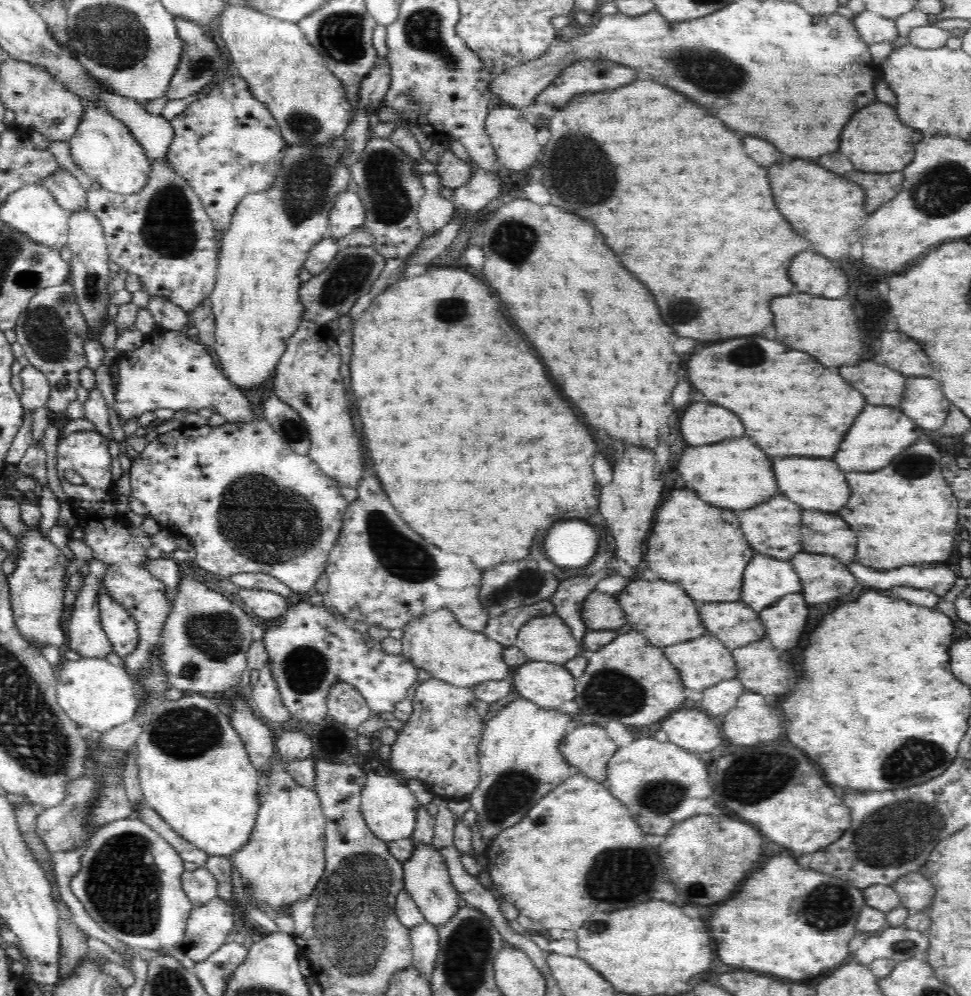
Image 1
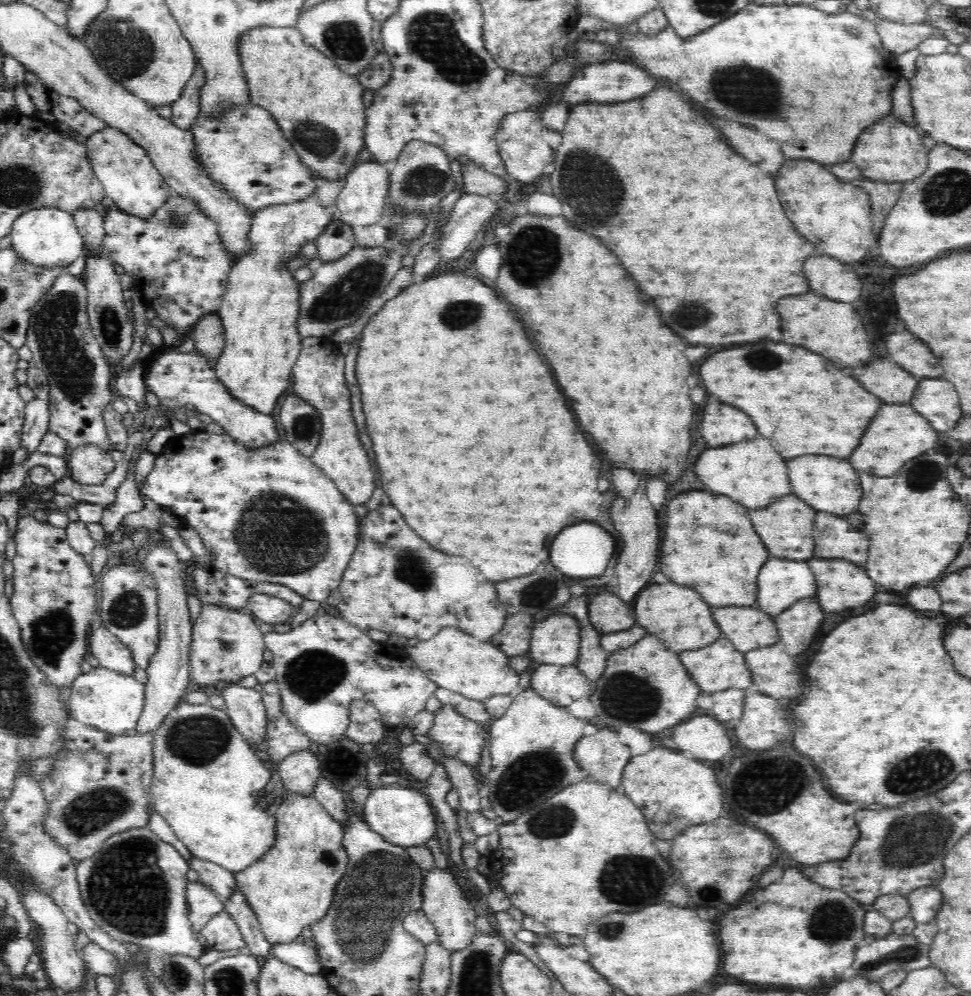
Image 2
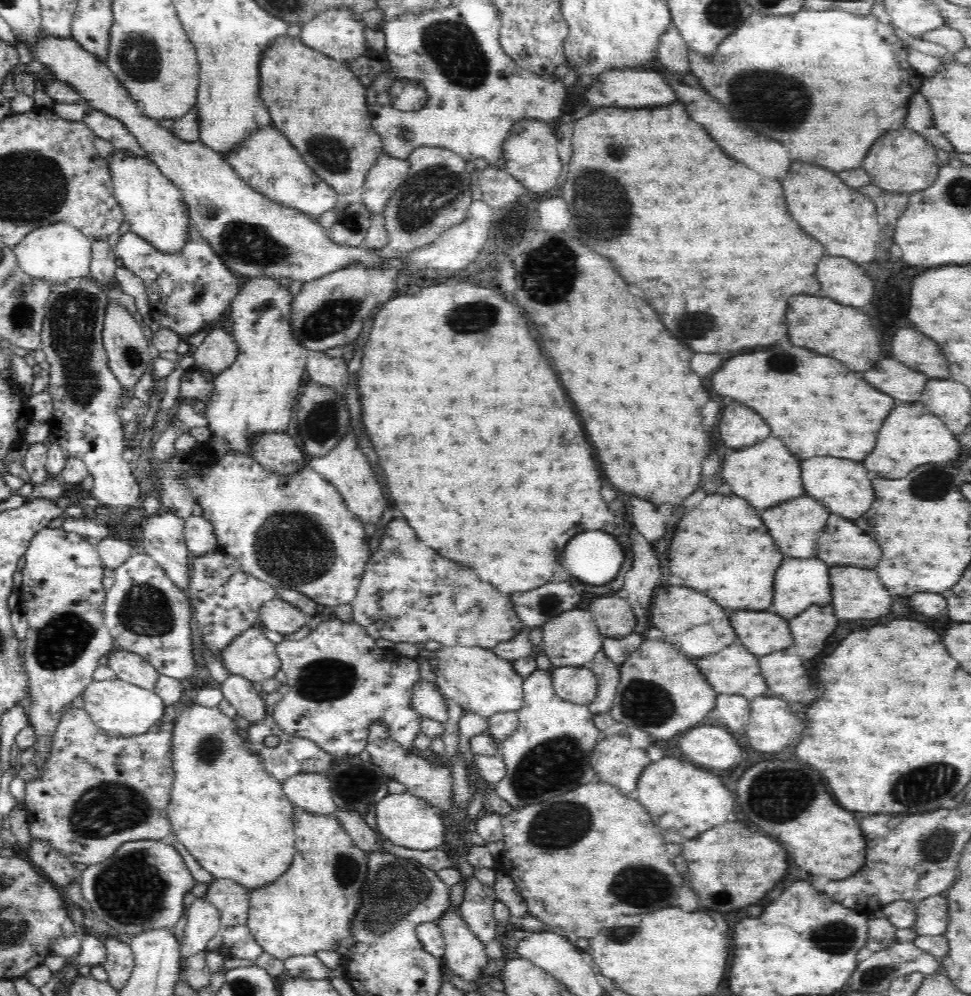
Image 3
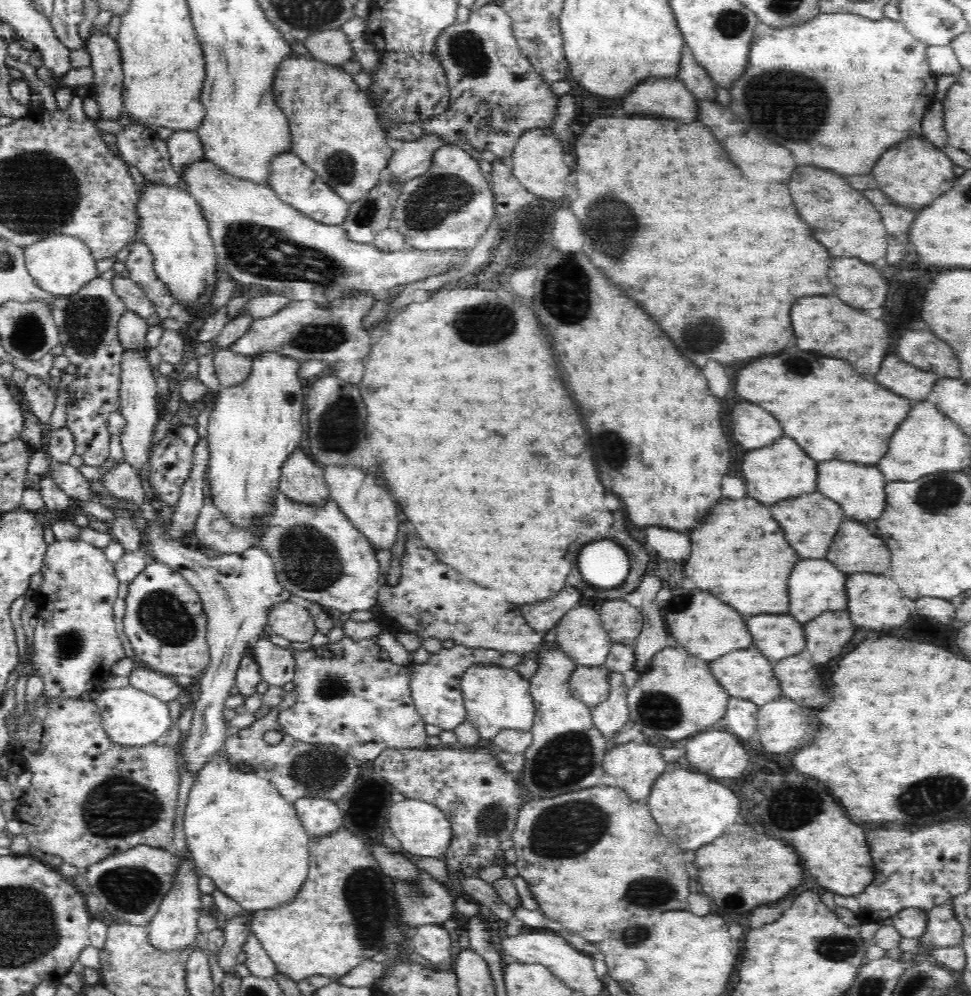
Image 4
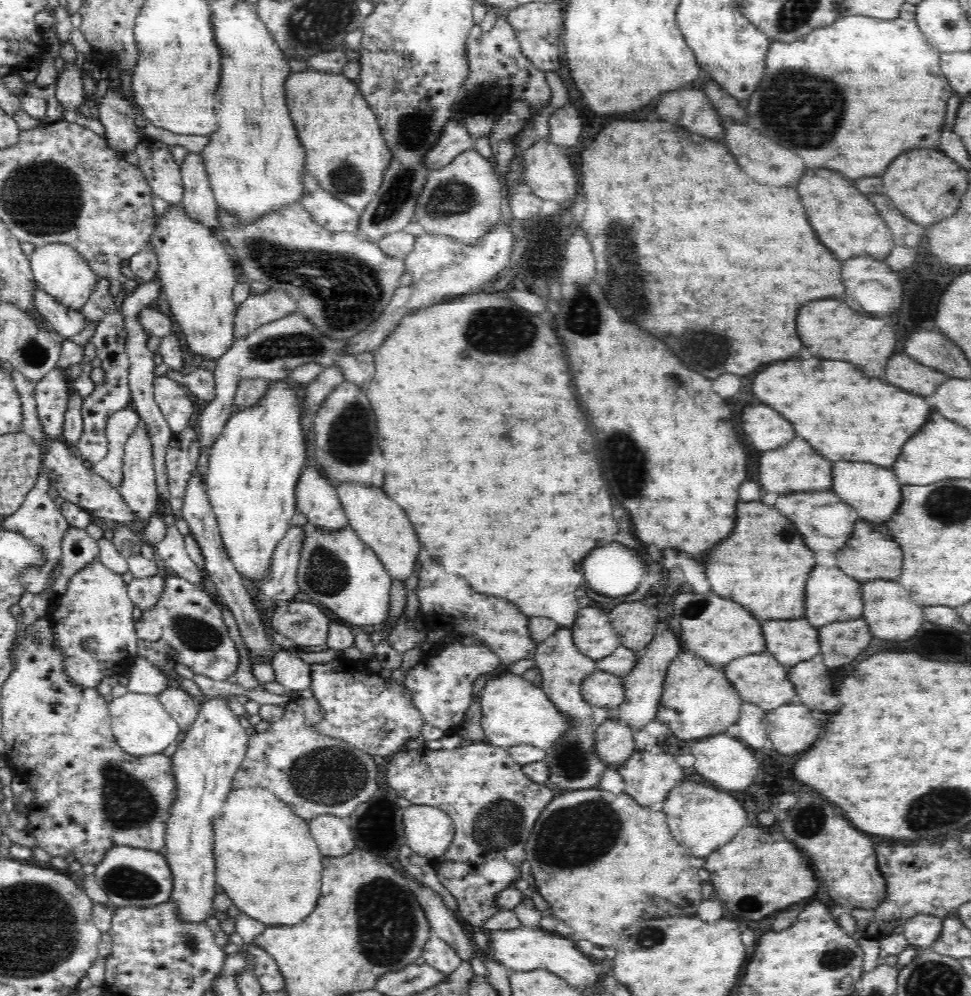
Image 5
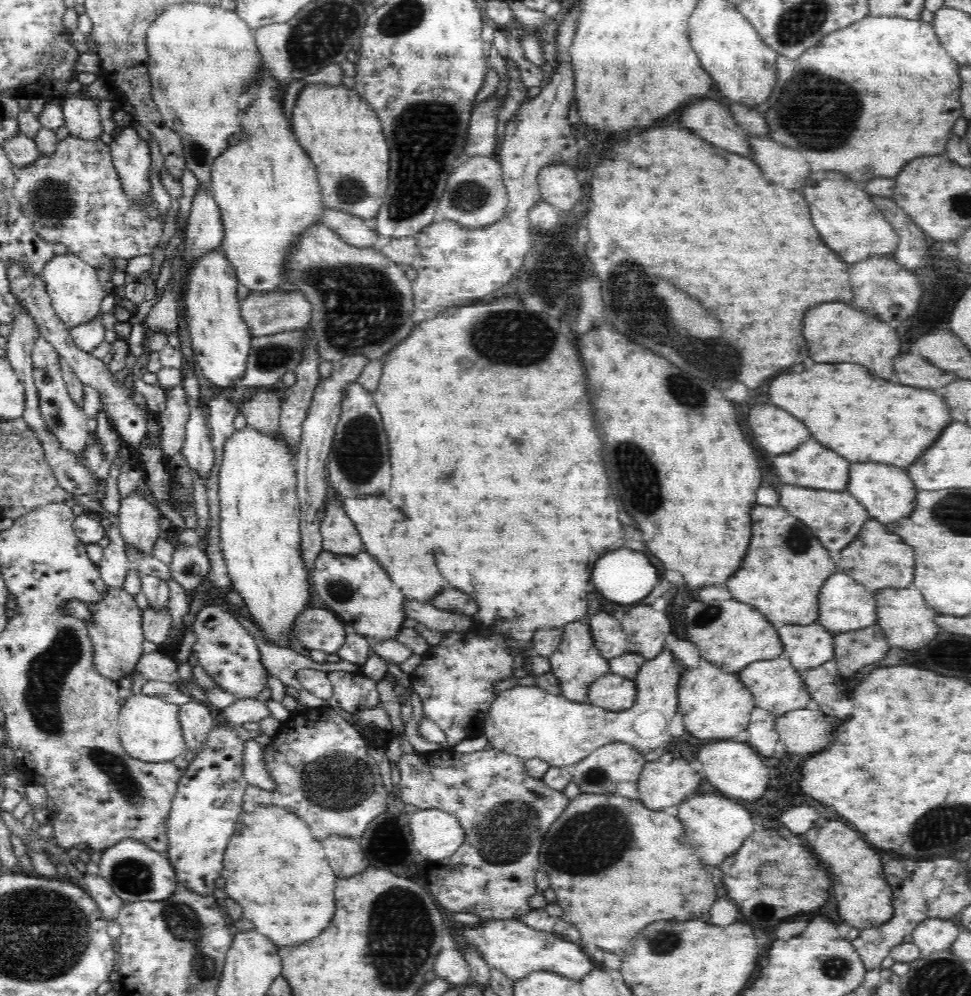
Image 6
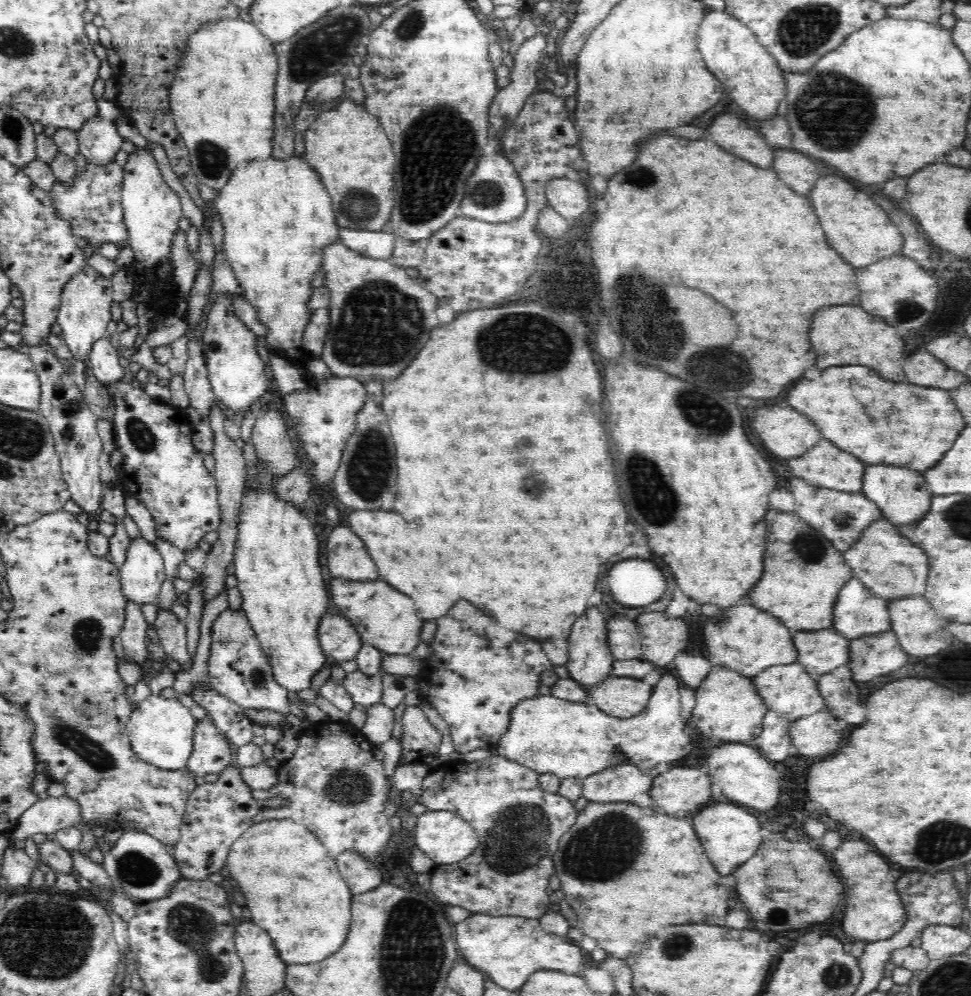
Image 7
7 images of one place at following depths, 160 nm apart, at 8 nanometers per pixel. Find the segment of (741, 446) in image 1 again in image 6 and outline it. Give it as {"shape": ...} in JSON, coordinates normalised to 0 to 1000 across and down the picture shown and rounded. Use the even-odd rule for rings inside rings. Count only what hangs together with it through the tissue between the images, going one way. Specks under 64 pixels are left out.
{"shape":[[[836,440],[813,455],[797,458],[795,468],[801,482],[812,488],[859,494],[867,494],[871,490],[873,464],[863,460],[863,456],[855,456],[855,452],[847,452],[847,448],[842,448],[842,444],[838,444]]]}

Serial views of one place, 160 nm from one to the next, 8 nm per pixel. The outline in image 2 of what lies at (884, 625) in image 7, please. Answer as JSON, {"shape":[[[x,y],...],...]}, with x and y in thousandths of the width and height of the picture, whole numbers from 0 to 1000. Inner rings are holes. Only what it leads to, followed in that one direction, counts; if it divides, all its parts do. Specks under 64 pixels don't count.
{"shape":[[[791,558],[779,578],[777,608],[797,618],[823,600],[839,598],[839,582],[829,563]]]}

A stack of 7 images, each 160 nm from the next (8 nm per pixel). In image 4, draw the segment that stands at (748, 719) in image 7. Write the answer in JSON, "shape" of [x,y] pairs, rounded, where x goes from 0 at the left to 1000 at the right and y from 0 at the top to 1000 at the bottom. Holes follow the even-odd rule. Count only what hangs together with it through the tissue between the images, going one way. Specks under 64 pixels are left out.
{"shape":[[[686,648],[677,653],[666,672],[656,676],[655,684],[646,691],[648,724],[665,732],[666,736],[690,743],[702,743],[731,732],[748,717],[752,699],[733,679],[728,666],[698,649]]]}

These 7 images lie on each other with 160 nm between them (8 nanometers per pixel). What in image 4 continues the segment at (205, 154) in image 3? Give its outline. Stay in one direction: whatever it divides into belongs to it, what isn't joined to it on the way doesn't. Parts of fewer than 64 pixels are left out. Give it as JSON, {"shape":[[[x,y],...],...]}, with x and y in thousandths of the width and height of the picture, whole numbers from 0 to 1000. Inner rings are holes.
{"shape":[[[210,157],[189,166],[183,175],[183,181],[205,205],[225,266],[231,268],[242,282],[257,286],[268,285],[278,293],[295,297],[300,302],[323,301],[338,307],[342,301],[348,301],[352,297],[356,299],[367,290],[379,292],[390,302],[410,285],[422,285],[462,271],[474,271],[480,265],[482,253],[488,249],[450,249],[447,252],[418,249],[395,253],[381,244],[365,244],[356,240],[356,234],[352,232],[350,225],[327,223],[288,201],[274,186],[239,176]]]}

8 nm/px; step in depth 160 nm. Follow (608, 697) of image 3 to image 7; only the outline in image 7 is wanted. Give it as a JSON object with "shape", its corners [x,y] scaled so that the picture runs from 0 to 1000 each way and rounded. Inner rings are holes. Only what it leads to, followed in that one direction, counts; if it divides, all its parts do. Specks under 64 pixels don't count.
{"shape":[[[649,764],[624,768],[617,774],[598,782],[598,799],[607,804],[651,805],[657,797],[668,795],[671,789],[666,773]]]}

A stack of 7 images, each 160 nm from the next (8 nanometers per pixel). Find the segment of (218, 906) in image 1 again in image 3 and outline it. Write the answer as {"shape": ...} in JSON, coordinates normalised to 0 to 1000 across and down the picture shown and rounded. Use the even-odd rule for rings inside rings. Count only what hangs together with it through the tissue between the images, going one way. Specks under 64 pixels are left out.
{"shape":[[[254,927],[229,929],[226,939],[229,942],[229,958],[260,965],[270,958],[271,954],[257,936]]]}

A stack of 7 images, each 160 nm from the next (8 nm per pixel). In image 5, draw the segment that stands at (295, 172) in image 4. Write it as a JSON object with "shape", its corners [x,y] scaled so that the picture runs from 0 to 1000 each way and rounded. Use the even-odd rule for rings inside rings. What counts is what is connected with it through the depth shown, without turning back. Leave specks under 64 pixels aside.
{"shape":[[[314,169],[310,171],[310,188],[313,190],[306,203],[323,223],[341,233],[369,233],[371,212],[332,189]]]}

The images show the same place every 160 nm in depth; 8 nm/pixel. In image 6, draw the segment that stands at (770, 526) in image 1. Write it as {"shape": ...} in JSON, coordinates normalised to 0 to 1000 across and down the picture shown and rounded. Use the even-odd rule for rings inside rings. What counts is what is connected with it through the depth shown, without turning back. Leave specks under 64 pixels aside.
{"shape":[[[807,487],[801,496],[803,508],[807,508],[818,520],[830,526],[838,538],[842,536],[842,544],[853,553],[871,550],[884,538],[888,525],[896,521],[892,511],[871,492],[859,494]]]}

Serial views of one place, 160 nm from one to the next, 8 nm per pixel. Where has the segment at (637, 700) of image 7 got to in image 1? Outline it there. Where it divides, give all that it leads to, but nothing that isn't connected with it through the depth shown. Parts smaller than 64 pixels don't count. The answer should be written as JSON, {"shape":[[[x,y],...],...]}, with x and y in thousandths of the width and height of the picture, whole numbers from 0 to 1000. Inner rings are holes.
{"shape":[[[542,664],[531,669],[527,681],[528,700],[537,700],[549,705],[562,714],[574,714],[580,705],[592,701],[592,682],[580,668],[572,668],[560,664]]]}

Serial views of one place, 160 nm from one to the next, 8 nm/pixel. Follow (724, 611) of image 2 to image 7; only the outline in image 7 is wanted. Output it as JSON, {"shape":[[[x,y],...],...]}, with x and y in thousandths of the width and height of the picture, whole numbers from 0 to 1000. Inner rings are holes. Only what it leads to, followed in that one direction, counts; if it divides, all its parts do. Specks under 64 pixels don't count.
{"shape":[[[858,631],[817,634],[819,663],[837,682],[872,667],[872,641]]]}

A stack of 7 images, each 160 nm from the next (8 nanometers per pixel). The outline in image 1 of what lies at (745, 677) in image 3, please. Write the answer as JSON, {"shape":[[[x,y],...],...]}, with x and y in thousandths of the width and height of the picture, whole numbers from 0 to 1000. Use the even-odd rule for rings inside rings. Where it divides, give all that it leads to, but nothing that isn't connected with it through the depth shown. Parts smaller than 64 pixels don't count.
{"shape":[[[727,635],[719,641],[706,642],[690,649],[681,651],[683,659],[698,674],[699,683],[704,692],[723,695],[726,691],[742,684],[756,681],[759,674],[753,654],[750,653],[735,638]]]}

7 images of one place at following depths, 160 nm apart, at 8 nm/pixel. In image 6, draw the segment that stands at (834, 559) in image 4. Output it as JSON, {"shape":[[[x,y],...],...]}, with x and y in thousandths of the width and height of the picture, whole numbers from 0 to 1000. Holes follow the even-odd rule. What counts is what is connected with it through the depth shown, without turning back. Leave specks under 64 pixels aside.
{"shape":[[[895,521],[888,525],[884,538],[866,552],[868,573],[892,591],[901,594],[908,589],[935,589],[941,574],[940,552],[921,534],[910,534],[910,526]]]}

